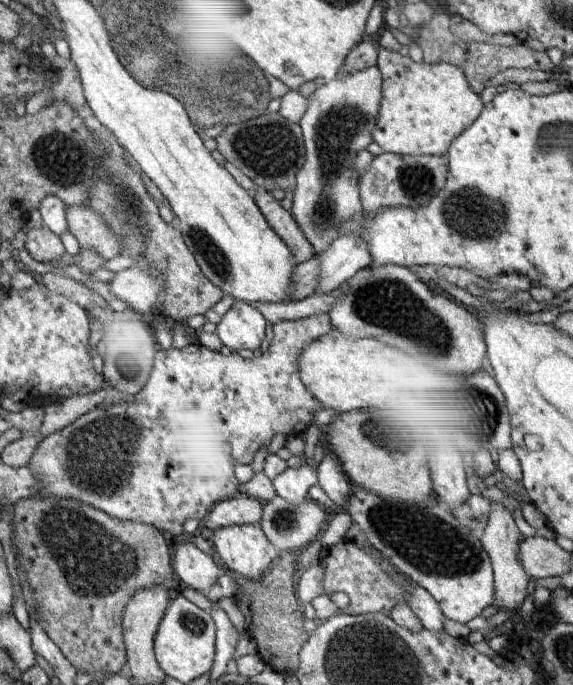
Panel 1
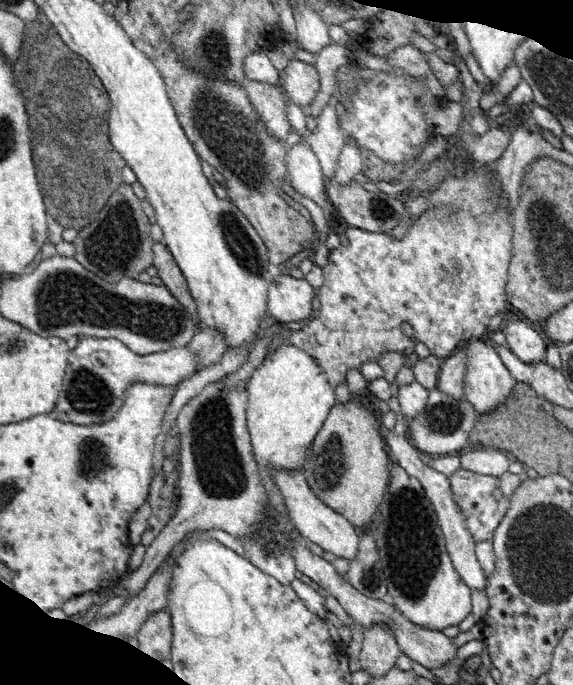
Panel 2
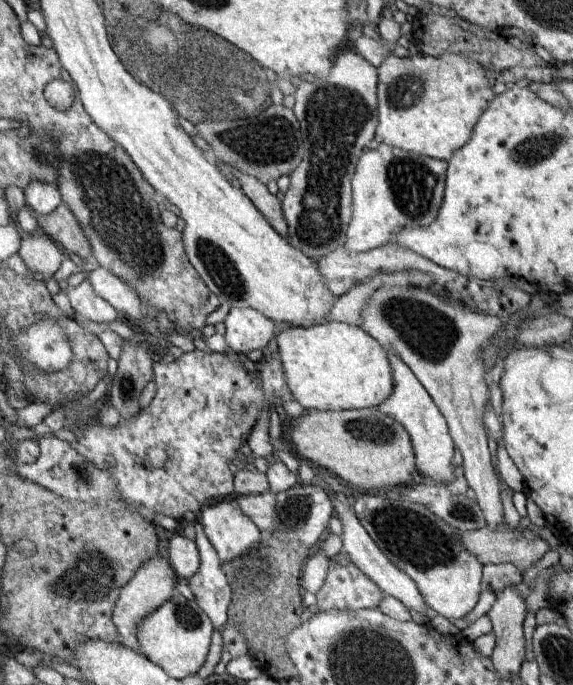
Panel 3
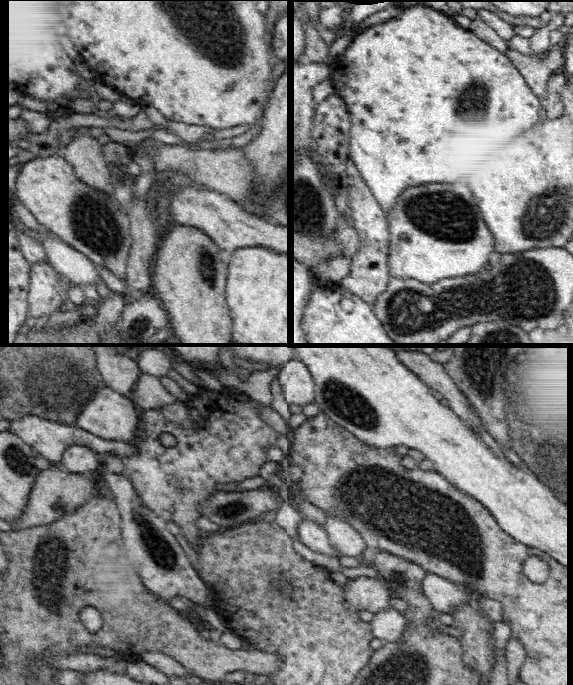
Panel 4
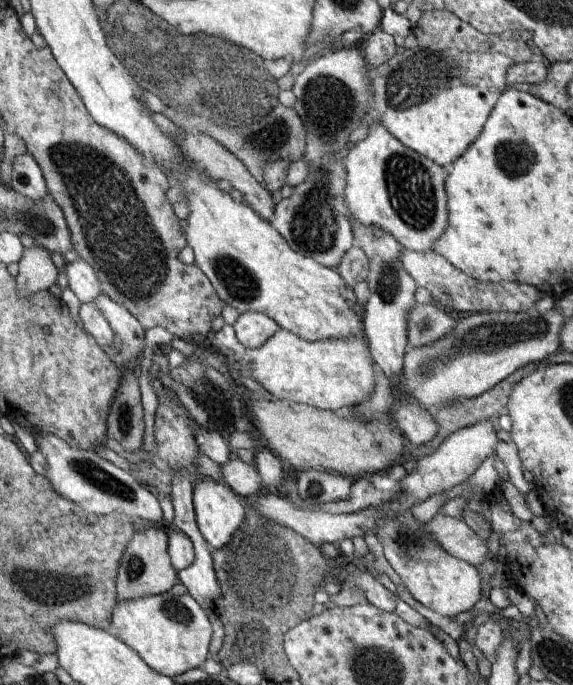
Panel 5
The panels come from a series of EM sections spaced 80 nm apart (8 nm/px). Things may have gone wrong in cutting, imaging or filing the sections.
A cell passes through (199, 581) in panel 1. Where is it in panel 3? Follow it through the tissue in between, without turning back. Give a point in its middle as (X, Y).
(184, 553)

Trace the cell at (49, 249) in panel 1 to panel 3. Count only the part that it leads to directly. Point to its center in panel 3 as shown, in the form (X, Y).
(43, 257)

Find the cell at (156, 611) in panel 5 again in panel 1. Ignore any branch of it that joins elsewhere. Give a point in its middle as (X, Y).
(185, 645)

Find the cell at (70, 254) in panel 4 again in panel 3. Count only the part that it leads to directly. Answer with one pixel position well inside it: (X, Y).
(363, 551)

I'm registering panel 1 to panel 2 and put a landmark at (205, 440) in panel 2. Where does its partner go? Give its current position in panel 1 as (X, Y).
(409, 309)

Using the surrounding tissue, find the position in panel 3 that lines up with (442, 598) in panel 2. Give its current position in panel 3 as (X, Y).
(456, 590)

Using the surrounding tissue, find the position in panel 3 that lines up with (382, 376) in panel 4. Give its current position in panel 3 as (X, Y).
(255, 241)

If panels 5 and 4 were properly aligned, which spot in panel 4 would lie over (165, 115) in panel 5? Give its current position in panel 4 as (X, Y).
(511, 462)

